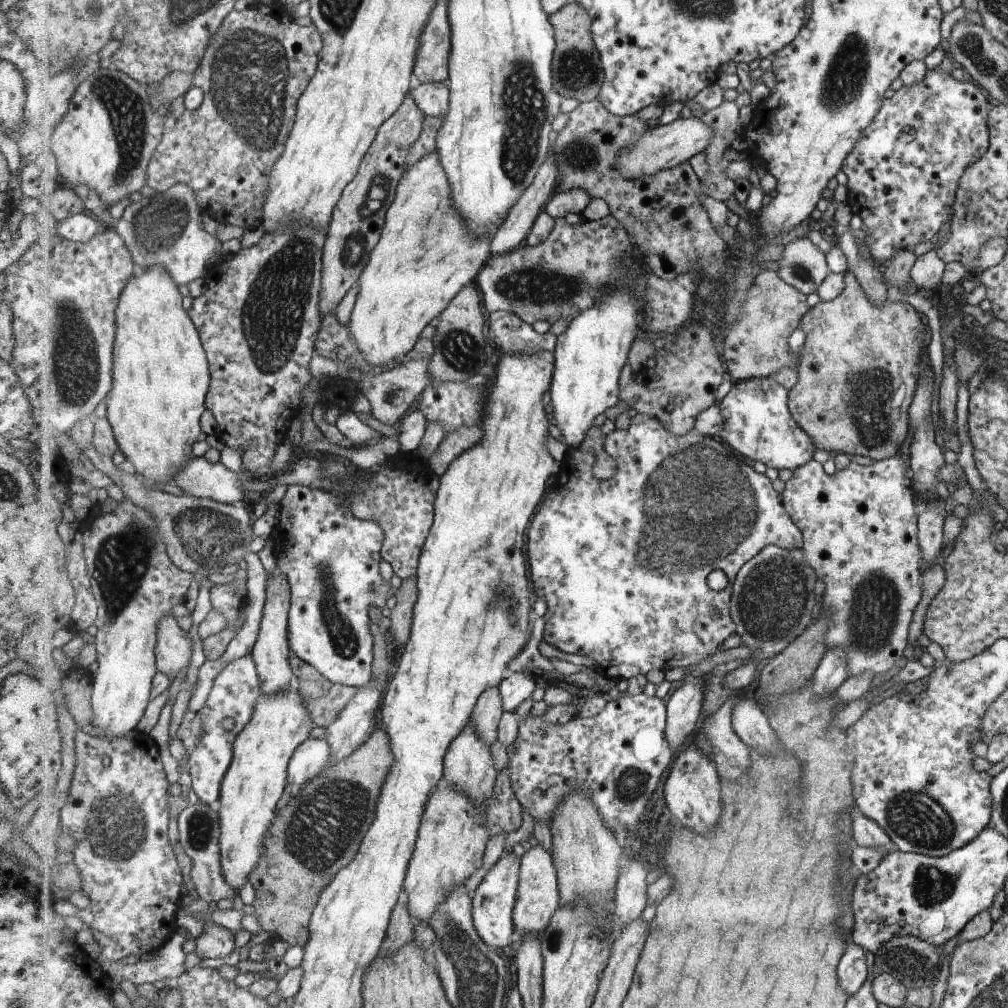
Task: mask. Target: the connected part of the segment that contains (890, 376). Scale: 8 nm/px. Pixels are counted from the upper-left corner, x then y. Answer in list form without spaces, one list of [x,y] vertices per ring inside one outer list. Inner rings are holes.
[[[848,272],[845,276],[845,291],[836,300],[815,305],[810,312],[801,320],[800,330],[806,335],[806,343],[801,352],[801,364],[797,367],[800,374],[798,386],[790,391],[789,407],[792,416],[796,418],[796,422],[814,439],[815,445],[820,450],[835,452],[835,454],[846,453],[849,455],[862,455],[868,457],[872,461],[881,461],[888,457],[894,456],[899,449],[899,444],[905,438],[907,432],[907,406],[911,402],[913,392],[916,392],[919,379],[919,358],[921,358],[921,350],[925,346],[925,326],[919,318],[919,314],[911,308],[911,304],[907,302],[890,302],[886,300],[882,305],[876,305],[871,300],[860,281],[856,276]]]

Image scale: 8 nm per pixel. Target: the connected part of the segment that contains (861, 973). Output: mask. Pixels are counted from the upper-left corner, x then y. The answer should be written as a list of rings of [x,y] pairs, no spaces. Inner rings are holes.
[[[851,940],[842,956],[843,960],[839,964],[839,982],[850,997],[861,990],[868,978],[867,953],[863,946]]]

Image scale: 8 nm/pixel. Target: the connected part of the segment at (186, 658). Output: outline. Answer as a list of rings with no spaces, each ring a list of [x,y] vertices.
[[[164,615],[158,624],[156,660],[158,671],[175,677],[185,664],[193,660],[193,642],[181,630],[175,616]]]

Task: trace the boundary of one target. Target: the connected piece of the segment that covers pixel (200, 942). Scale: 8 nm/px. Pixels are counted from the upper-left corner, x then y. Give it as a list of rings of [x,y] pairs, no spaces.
[[[209,919],[197,938],[197,947],[196,954],[201,958],[225,959],[237,950],[237,940],[235,933]]]

